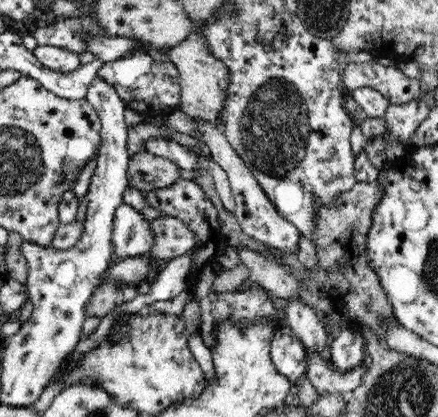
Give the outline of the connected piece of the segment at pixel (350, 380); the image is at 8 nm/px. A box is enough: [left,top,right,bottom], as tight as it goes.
[306,356,369,397]

